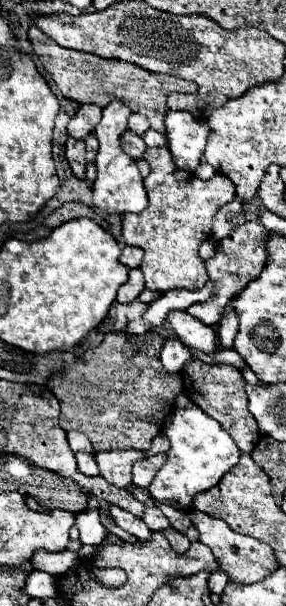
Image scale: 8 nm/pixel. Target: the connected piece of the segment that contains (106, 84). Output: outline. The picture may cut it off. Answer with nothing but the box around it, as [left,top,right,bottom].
[28,26,198,134]

